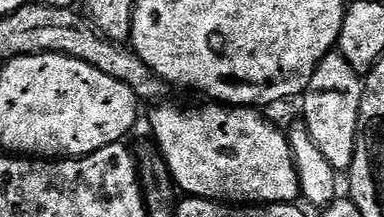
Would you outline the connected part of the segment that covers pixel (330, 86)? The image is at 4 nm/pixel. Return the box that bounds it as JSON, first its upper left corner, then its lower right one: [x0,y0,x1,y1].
[300,52,363,172]

